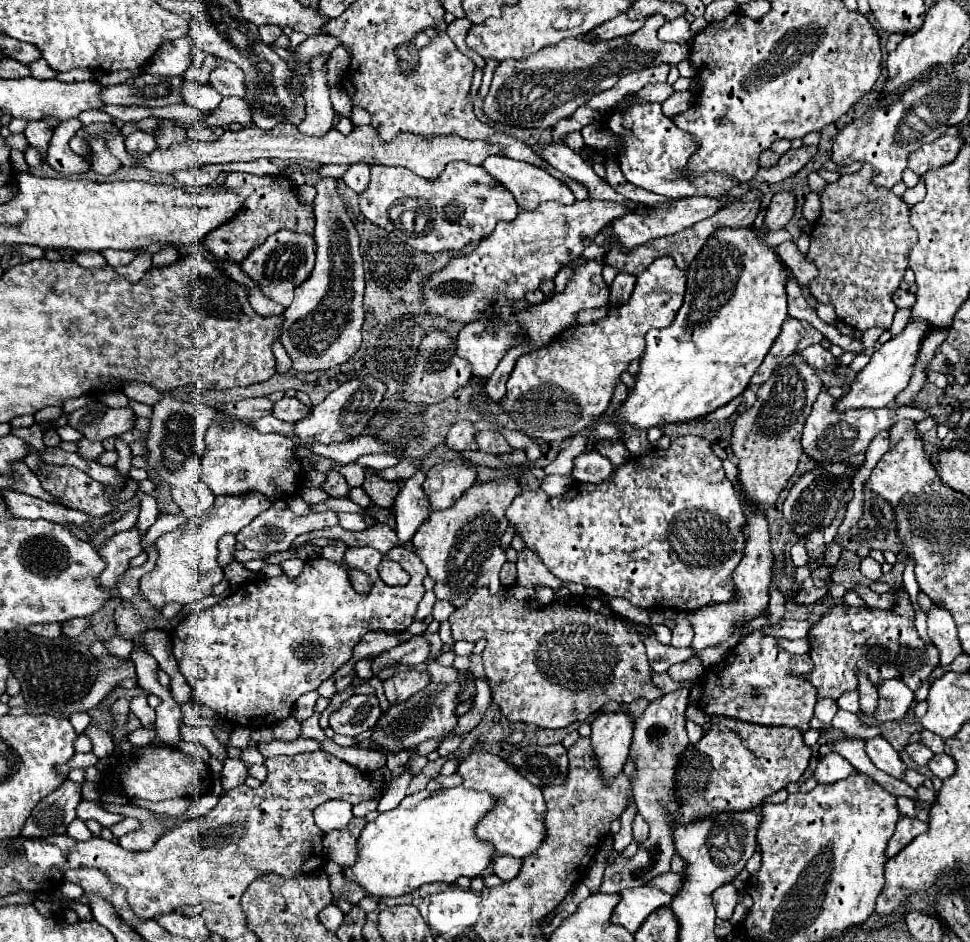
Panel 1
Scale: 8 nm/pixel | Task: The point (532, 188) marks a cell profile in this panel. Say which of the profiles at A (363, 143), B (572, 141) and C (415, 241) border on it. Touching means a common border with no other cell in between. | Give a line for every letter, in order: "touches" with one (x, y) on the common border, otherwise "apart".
A: touches (490, 156)
B: apart
C: touches (503, 186)

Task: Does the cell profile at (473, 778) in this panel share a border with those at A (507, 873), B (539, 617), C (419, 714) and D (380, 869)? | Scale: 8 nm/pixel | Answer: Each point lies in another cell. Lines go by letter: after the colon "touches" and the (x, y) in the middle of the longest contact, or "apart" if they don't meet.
A: touches (508, 854)
B: apart
C: apart
D: touches (485, 815)

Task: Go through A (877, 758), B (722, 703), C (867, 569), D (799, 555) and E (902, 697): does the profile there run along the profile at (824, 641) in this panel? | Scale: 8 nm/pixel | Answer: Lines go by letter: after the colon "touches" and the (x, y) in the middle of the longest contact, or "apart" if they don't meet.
A: apart
B: touches (808, 675)
C: apart
D: apart
E: touches (899, 680)

